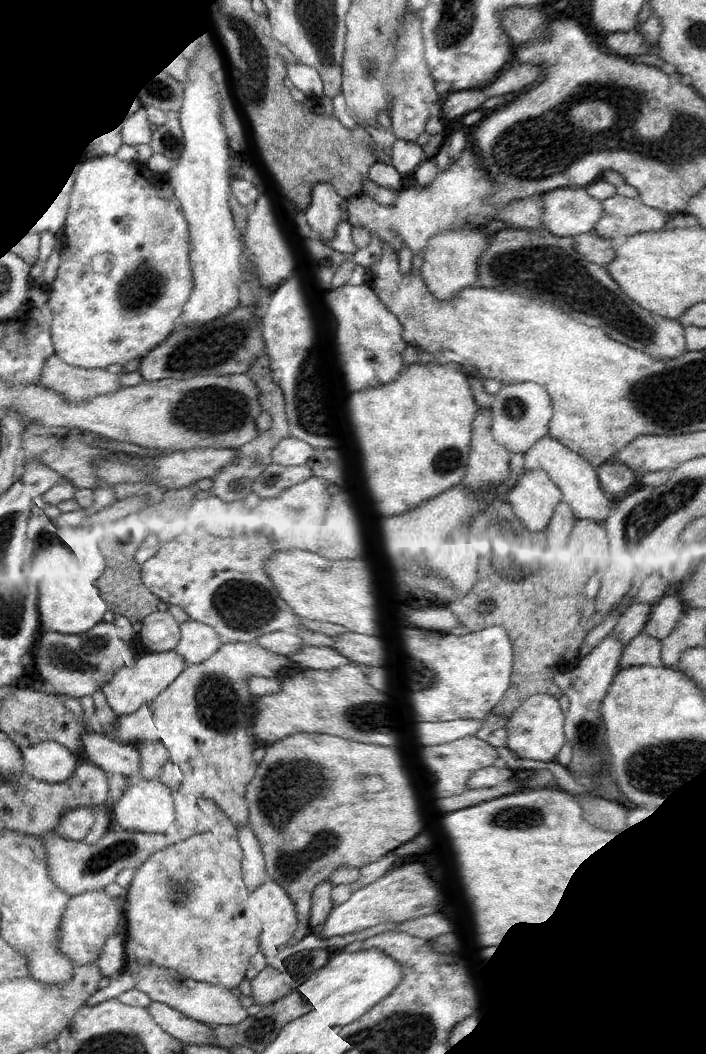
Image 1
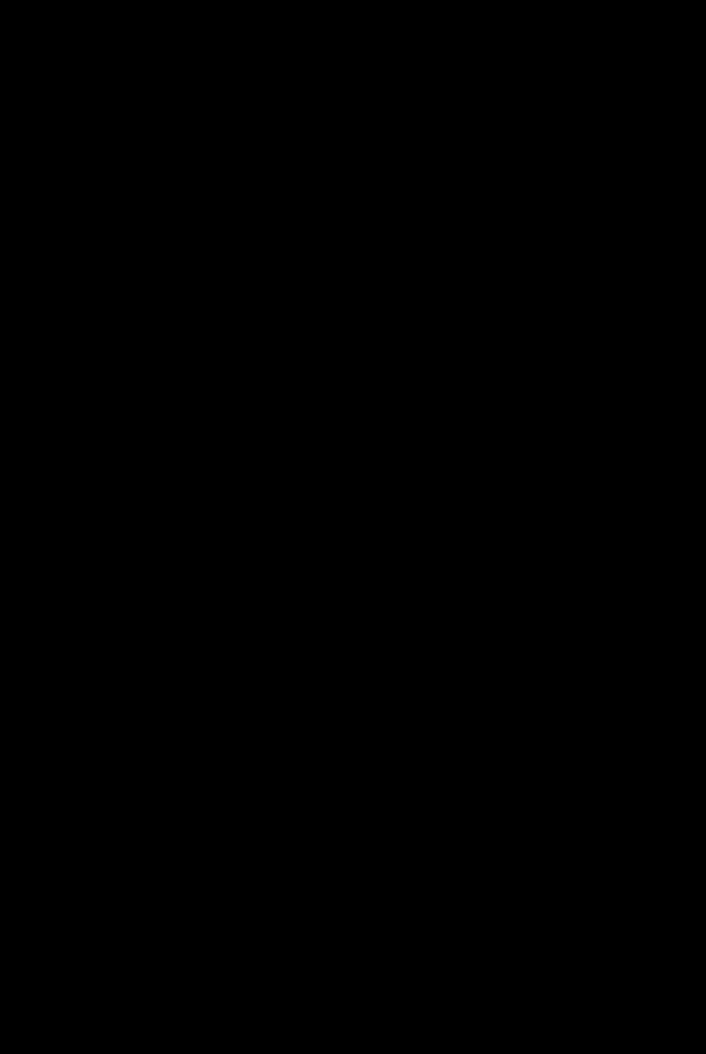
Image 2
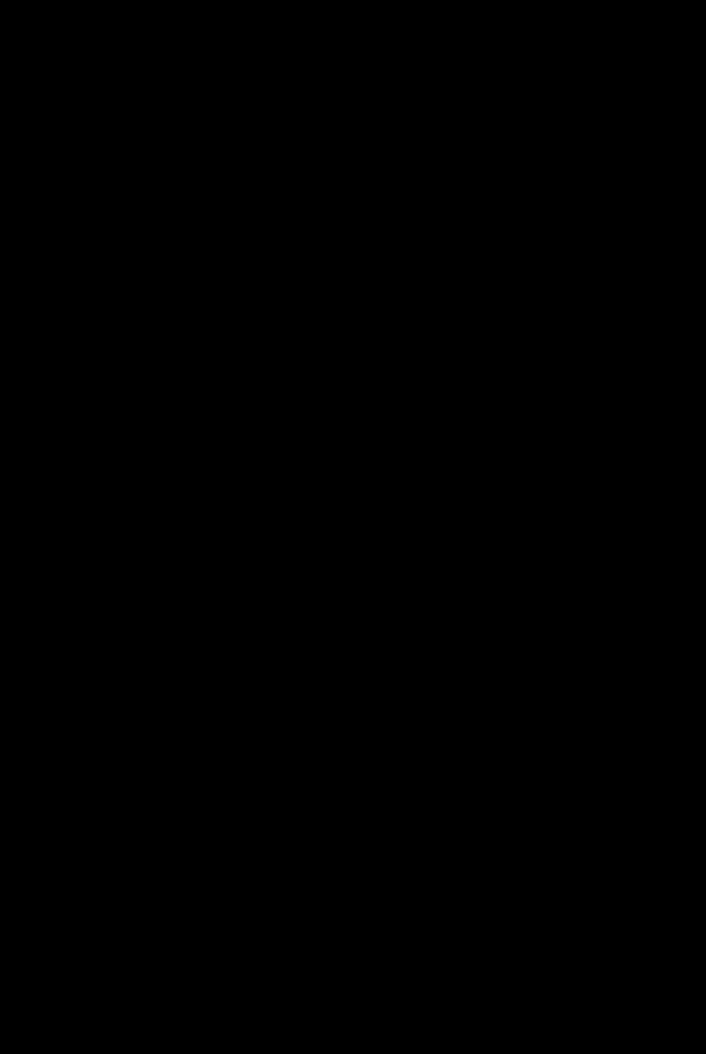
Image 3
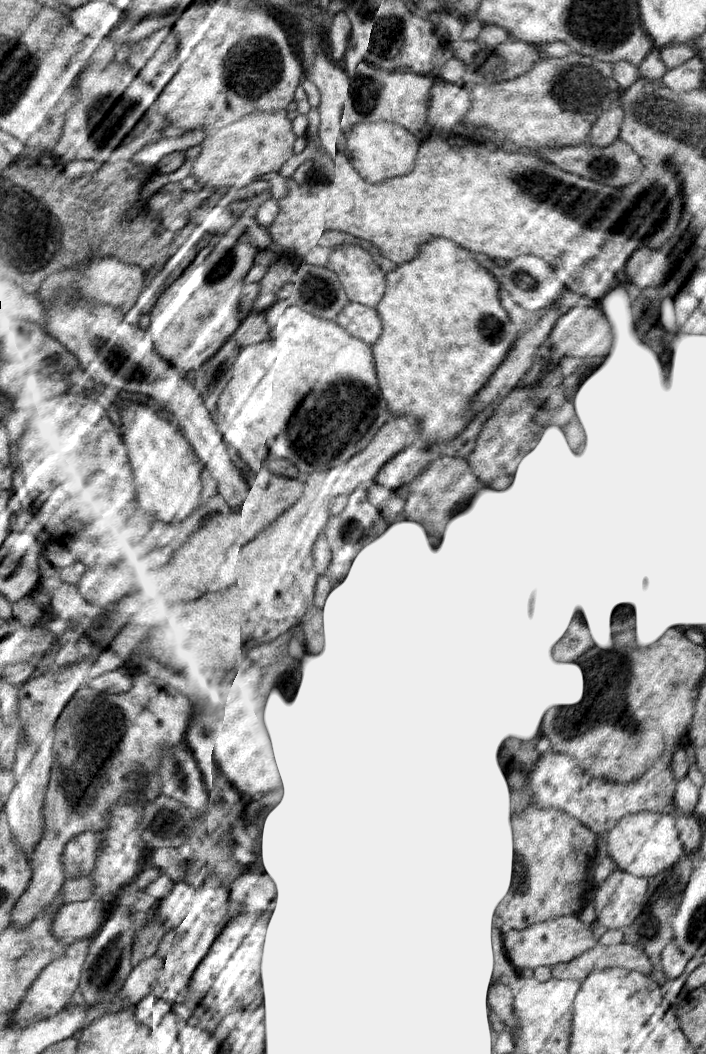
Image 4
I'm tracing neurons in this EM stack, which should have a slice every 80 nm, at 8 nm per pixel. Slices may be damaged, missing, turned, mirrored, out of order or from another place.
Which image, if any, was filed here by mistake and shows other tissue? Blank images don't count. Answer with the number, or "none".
none

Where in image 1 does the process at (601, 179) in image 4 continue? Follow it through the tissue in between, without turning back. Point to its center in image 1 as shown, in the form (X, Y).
(539, 266)

